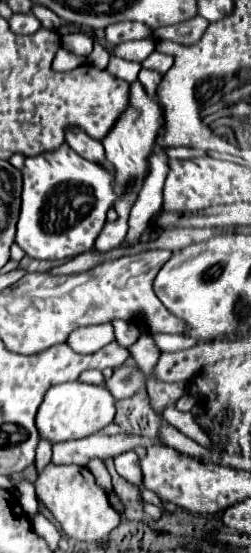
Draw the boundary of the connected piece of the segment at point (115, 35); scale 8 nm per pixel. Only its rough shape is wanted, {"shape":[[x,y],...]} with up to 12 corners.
{"shape":[[116,22],[104,28],[108,42],[142,40],[150,32],[138,22]]}

